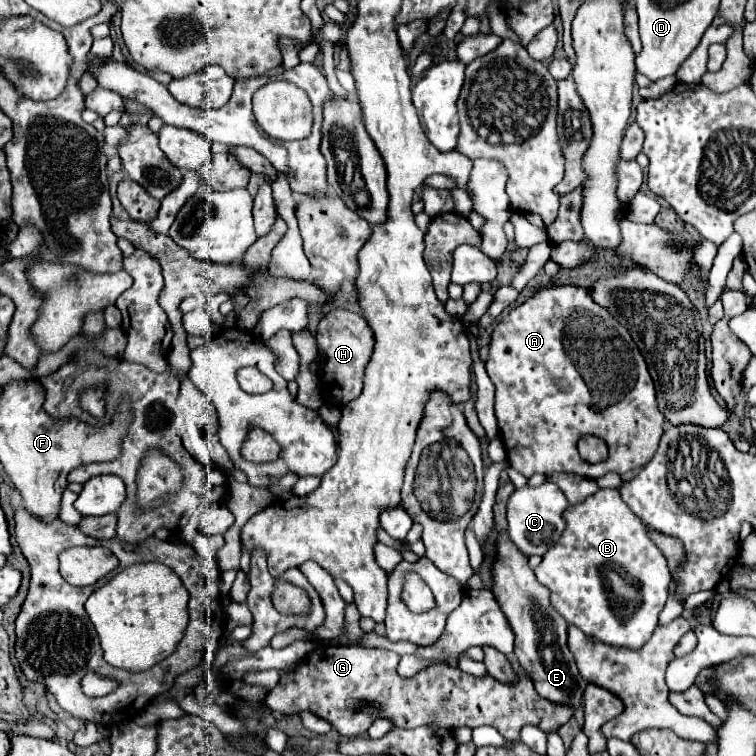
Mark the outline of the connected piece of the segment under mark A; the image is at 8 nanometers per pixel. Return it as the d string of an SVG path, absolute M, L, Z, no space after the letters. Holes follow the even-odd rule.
M549 286L543 288L539 292L535 292L529 300L525 300L521 306L517 306L515 310L509 312L507 318L503 318L493 334L491 334L491 344L489 344L489 358L485 362L487 374L495 384L495 416L499 420L499 430L501 430L501 440L505 444L507 450L507 460L509 464L525 474L525 476L533 476L533 474L555 474L555 472L569 472L569 474L577 474L583 478L599 478L607 472L617 472L617 474L625 474L629 470L641 468L645 466L651 456L657 450L659 444L659 436L663 436L663 414L657 410L657 402L655 402L655 388L653 388L653 380L649 376L645 358L641 356L637 344L633 342L631 334L611 316L607 314L607 308L595 304L591 292L587 288L581 286ZM585 434L597 434L599 438L603 438L609 446L609 458L601 464L589 464L585 462L579 452L577 452L577 440Z

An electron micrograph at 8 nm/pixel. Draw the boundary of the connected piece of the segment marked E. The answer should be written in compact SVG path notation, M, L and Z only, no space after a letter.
M507 532L497 538L497 562L493 564L493 594L515 632L515 656L527 676L533 680L535 690L553 700L553 704L581 706L587 682L579 676L575 658L567 646L567 622L551 608L549 592L543 588L533 570L527 566L527 556L523 556L515 544L509 540Z

